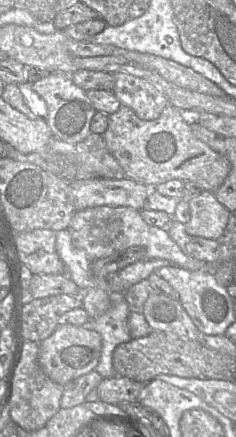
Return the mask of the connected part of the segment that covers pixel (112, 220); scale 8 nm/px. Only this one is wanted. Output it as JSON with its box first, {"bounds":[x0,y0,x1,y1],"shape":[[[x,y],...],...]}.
{"bounds":[68,206,208,271],"shape":[[[99,206],[76,211],[68,227],[72,244],[83,249],[91,260],[109,257],[131,247],[144,249],[144,260],[165,259],[190,271],[208,271],[208,262],[184,254],[166,228],[146,223],[140,211],[123,206]]]}

